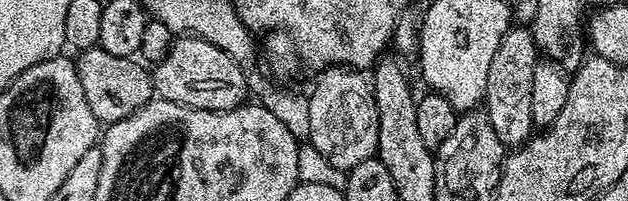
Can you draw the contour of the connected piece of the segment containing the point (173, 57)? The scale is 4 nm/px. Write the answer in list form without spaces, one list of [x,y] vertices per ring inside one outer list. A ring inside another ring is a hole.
[[[180,35],[163,61],[154,65],[153,79],[158,99],[197,110],[233,110],[248,99],[249,77],[243,73],[241,65],[233,62],[225,50],[213,46],[213,42],[205,42],[200,36]]]

